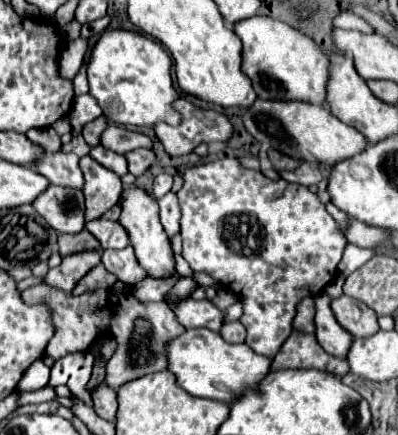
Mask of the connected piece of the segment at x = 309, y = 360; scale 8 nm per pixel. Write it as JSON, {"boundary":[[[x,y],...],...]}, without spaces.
{"boundary":[[[291,332],[291,336],[285,340],[277,356],[273,358],[271,370],[323,370],[333,376],[345,376],[349,374],[349,364],[345,358],[335,358],[325,354],[325,350],[317,344],[315,336]]]}

